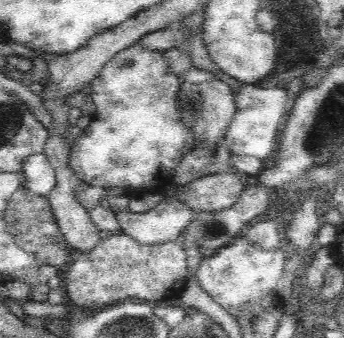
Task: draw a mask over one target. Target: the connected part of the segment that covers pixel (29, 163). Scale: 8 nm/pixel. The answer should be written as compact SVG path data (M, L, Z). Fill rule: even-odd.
M33 154L23 162L23 172L25 172L25 188L31 190L37 196L47 198L55 186L57 186L57 174L55 168L51 166L47 154Z

